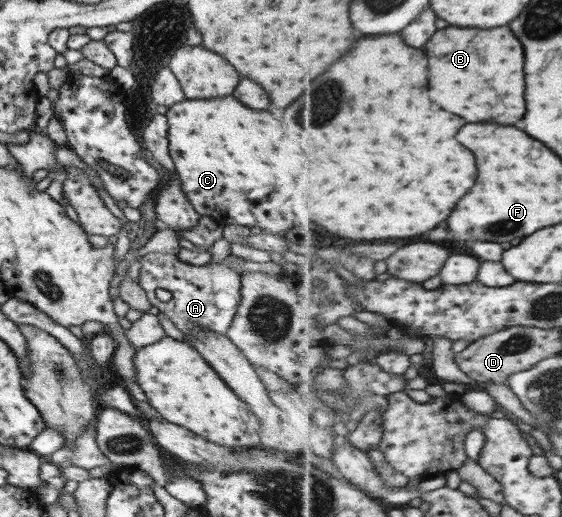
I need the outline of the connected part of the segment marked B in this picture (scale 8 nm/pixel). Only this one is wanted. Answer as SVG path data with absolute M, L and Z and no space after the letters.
M449 26L445 30L439 30L429 40L429 58L431 98L435 98L435 102L439 102L439 106L443 106L445 110L463 116L467 122L499 122L507 126L517 124L525 116L525 48L509 26L499 30Z

